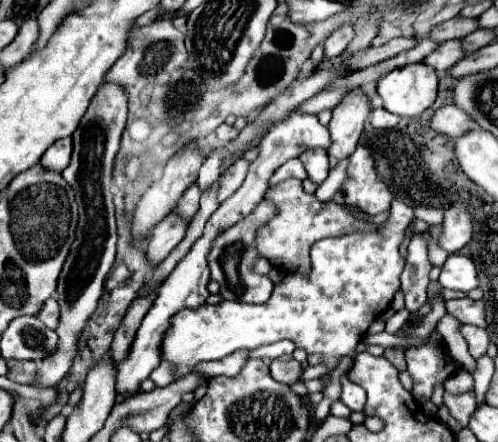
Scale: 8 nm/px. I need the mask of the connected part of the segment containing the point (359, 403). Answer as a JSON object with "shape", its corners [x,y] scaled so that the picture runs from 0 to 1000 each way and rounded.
{"shape":[[[697,853],[685,857],[689,862],[689,889],[685,889],[685,907],[705,925],[705,930],[729,930],[733,921],[733,885],[705,867]]]}

